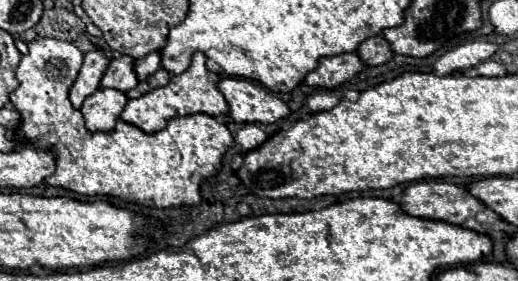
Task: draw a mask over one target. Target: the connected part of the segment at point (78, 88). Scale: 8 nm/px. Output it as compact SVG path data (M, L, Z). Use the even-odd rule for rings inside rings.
M100 50L84 54L84 64L78 72L76 82L70 88L70 102L76 110L80 110L86 96L90 96L98 90L106 68L108 68L108 58Z

